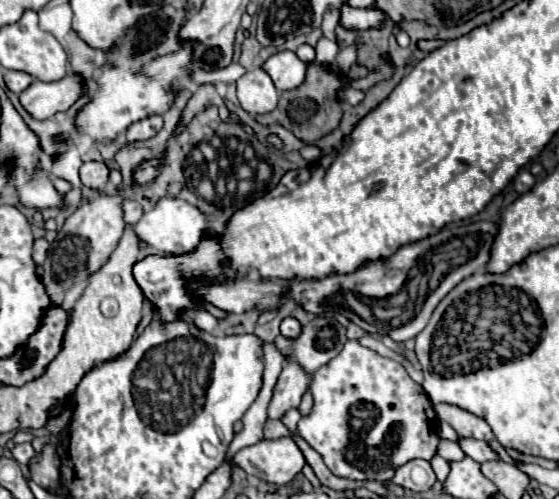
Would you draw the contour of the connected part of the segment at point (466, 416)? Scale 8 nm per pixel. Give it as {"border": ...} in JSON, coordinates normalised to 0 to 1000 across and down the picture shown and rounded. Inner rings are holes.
{"border":[[[780,810],[776,822],[780,822],[784,842],[801,846],[819,866],[823,878],[852,878],[852,882],[866,882],[866,886],[877,886],[884,878],[869,842],[862,842],[862,838],[855,838],[819,814]]]}

